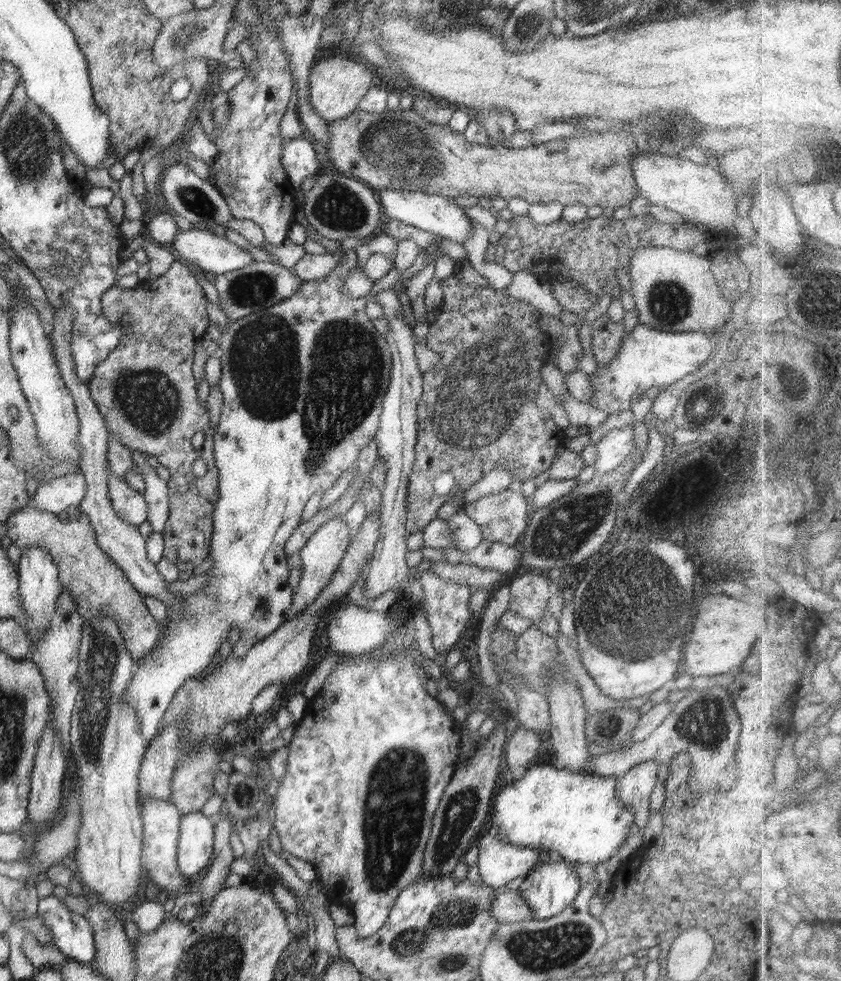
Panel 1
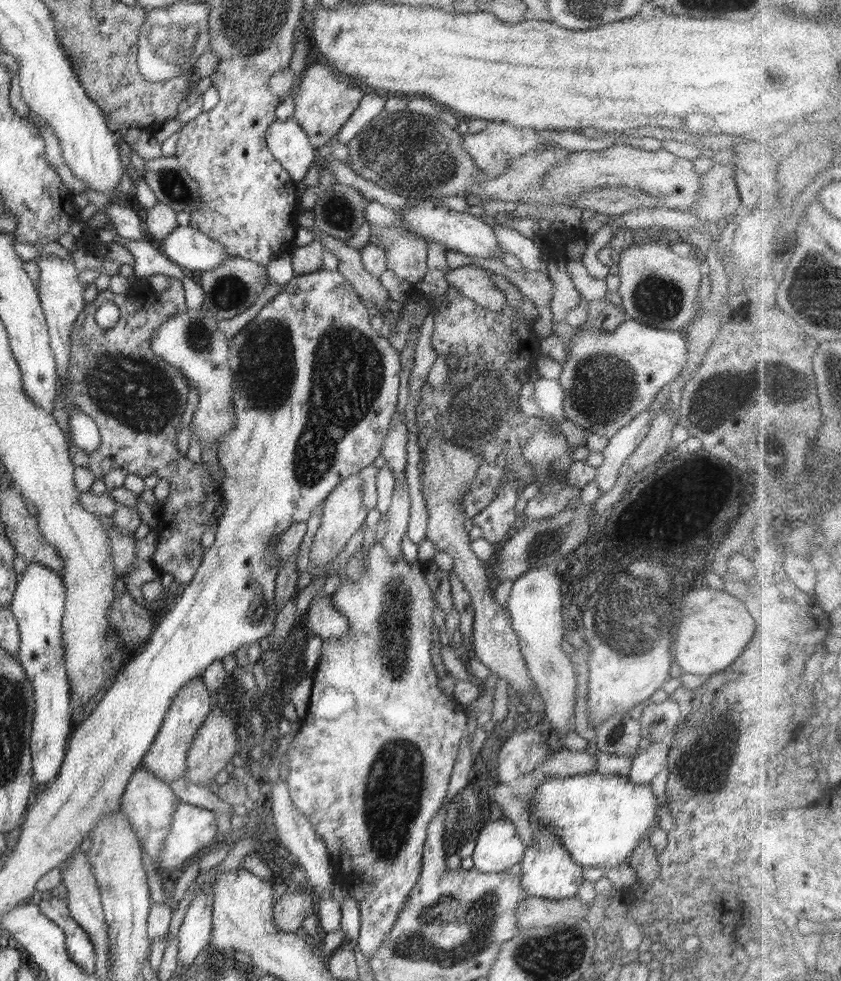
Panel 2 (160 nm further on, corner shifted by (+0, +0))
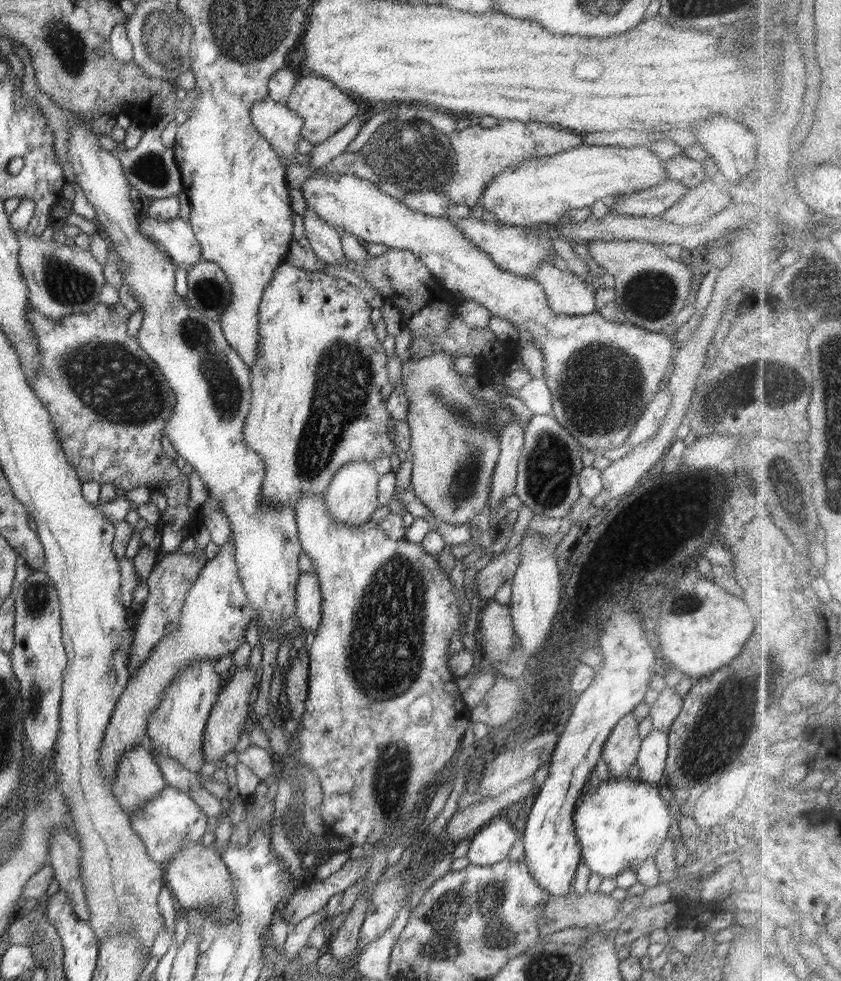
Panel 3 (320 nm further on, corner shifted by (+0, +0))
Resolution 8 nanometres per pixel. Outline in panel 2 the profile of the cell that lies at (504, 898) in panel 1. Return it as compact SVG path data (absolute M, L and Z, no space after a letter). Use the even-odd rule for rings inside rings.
M526 897L519 902L514 915L519 929L554 927L572 917L585 919L593 903L582 903L578 897L559 901Z

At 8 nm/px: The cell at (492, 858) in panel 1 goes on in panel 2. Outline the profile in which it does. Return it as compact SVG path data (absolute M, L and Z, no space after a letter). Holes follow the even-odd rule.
M492 820L484 824L473 837L476 848L472 854L473 868L484 873L509 872L510 869L522 862L527 846L524 839L519 838L514 824L510 820Z

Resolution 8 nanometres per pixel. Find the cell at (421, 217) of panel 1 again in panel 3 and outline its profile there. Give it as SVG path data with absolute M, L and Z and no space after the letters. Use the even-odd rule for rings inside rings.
M474 217L452 218L451 221L459 226L463 235L471 240L480 250L483 250L502 270L518 276L529 277L543 264L551 262L555 250L553 249L551 240L547 236L545 238L541 231L533 227L531 230L534 236L526 235L523 227L505 225L498 221L477 220Z

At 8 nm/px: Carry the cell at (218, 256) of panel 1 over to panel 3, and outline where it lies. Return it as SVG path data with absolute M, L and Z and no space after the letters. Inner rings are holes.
M146 215L139 229L150 237L176 265L192 266L201 260L201 248L190 223L181 217L161 219Z

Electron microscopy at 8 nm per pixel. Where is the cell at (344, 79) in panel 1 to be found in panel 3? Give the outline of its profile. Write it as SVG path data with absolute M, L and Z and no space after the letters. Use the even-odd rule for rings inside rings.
M311 73L309 76L303 74L303 77L296 81L285 105L303 120L301 138L317 145L324 142L329 136L336 134L356 117L359 109L356 101L356 98L344 94L330 80Z

